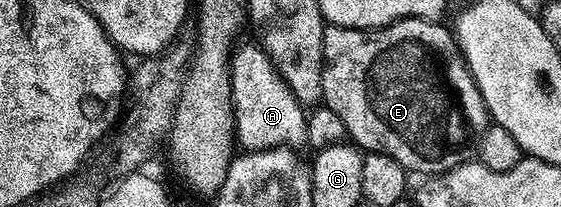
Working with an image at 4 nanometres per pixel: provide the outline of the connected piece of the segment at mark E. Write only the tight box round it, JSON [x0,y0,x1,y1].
[322,17,488,175]

